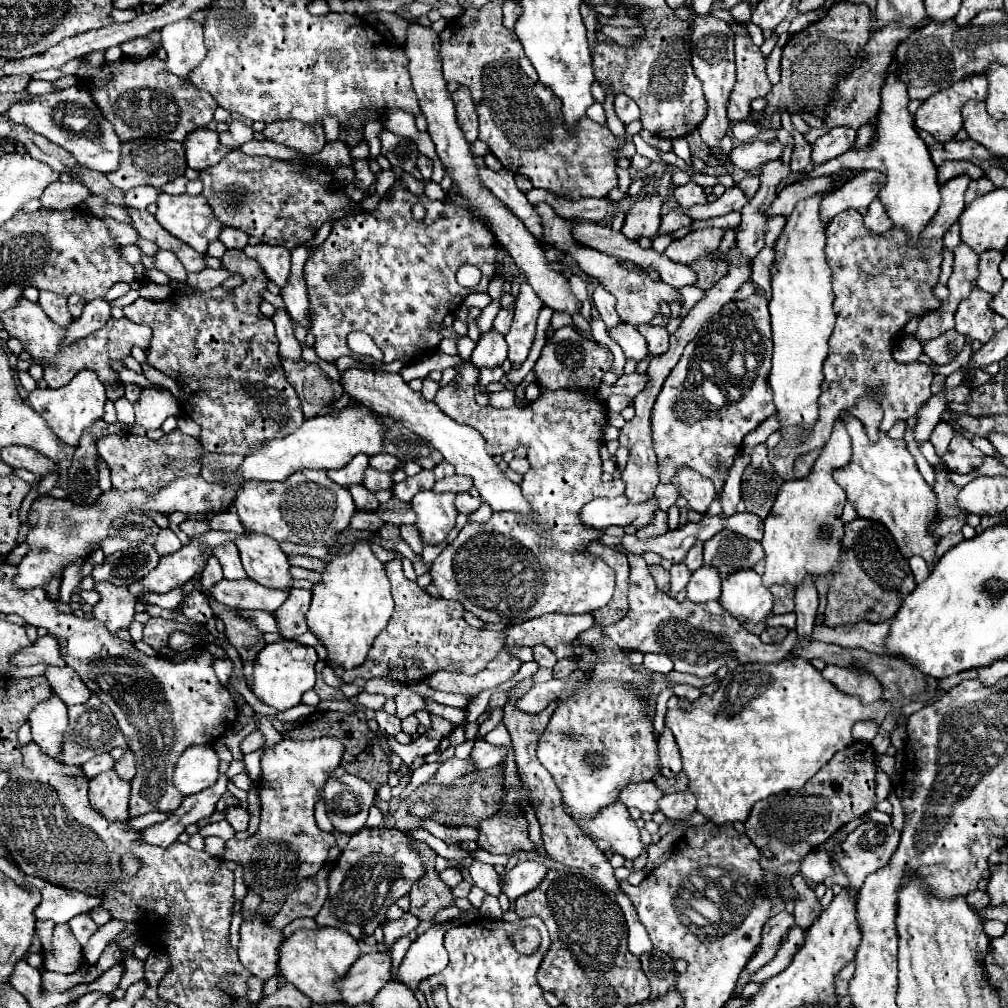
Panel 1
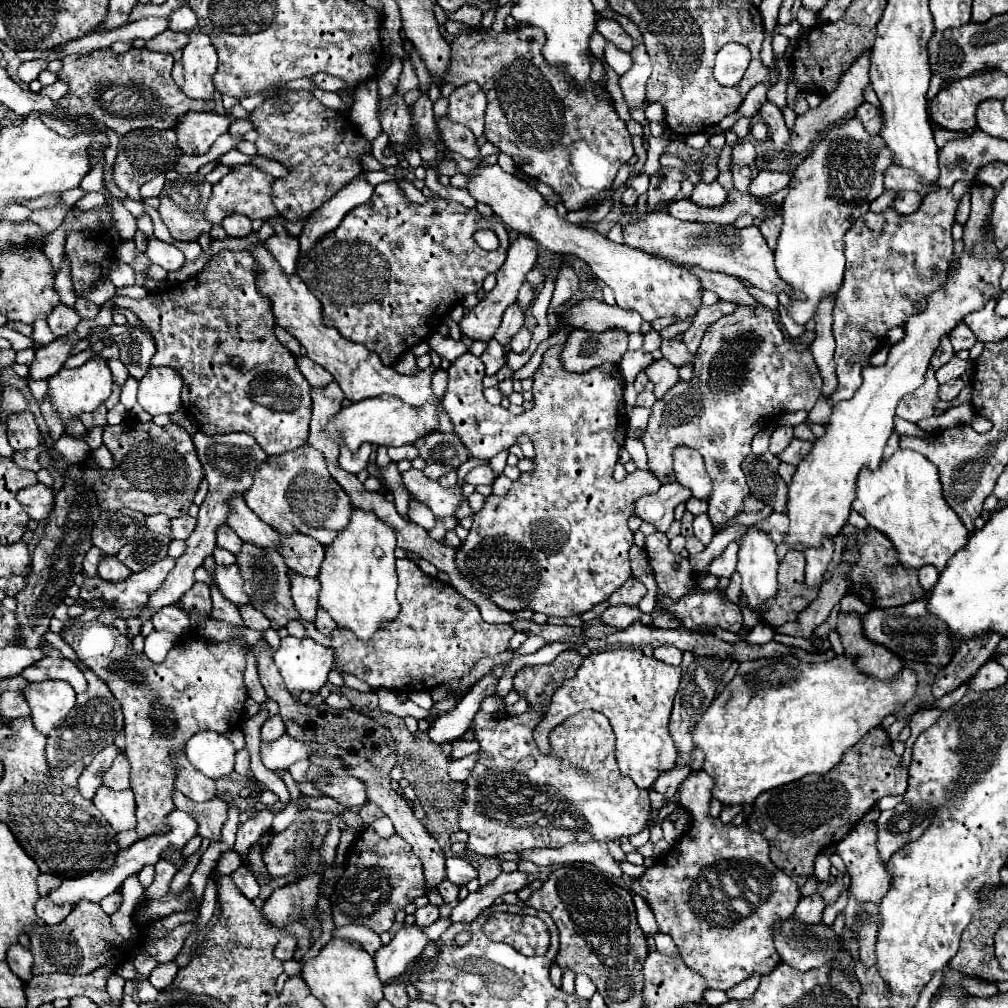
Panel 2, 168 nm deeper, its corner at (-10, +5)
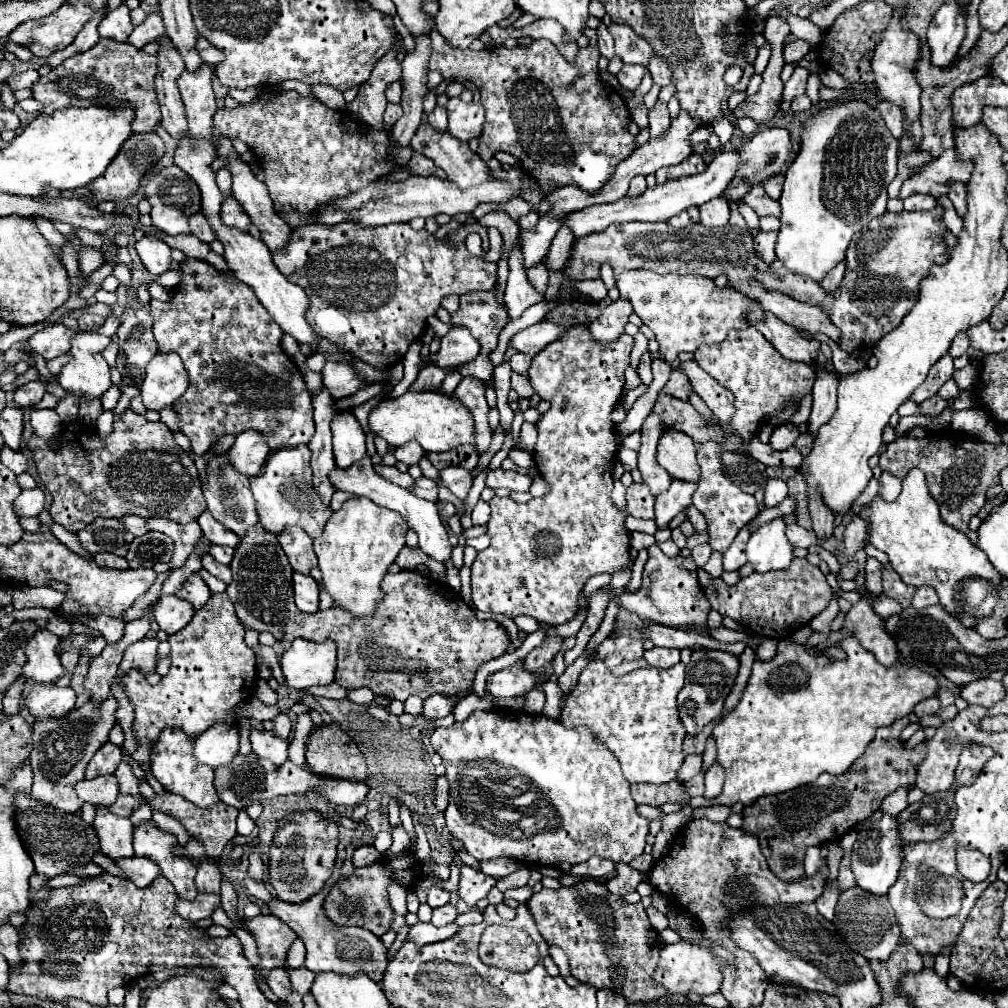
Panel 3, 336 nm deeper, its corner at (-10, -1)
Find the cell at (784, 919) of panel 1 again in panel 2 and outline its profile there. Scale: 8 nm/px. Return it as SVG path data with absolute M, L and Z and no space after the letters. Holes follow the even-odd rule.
M820 894L802 898L794 910L794 918L802 924L818 924L822 920L822 910L824 910L824 900Z

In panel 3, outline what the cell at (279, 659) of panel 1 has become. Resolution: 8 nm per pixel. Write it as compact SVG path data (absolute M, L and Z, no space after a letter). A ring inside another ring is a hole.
M296 638L284 652L280 666L292 690L332 684L336 672L336 644L332 640L312 642Z

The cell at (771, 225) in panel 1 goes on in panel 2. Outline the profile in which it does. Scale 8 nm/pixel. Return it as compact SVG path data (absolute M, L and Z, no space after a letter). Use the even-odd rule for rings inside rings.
M780 214L770 216L770 218L764 218L764 222L760 224L760 232L762 232L764 240L768 242L770 250L774 250L774 246L776 246L776 242L778 242L780 228L782 228L782 216L780 216Z

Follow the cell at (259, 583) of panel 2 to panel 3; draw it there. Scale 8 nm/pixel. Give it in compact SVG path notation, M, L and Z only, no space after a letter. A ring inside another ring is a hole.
M260 524L258 528L250 528L246 536L240 538L236 546L236 554L230 562L232 582L226 592L236 606L236 614L242 620L244 628L252 628L256 632L270 632L276 640L292 642L296 638L308 638L314 642L334 640L338 646L338 668L336 682L344 688L370 688L374 694L388 696L392 700L404 702L408 696L428 698L432 694L442 694L446 698L454 698L460 692L466 692L472 686L474 672L480 664L498 658L508 648L508 632L496 620L480 620L476 612L462 600L462 596L442 582L434 582L428 576L422 576L412 570L400 570L398 574L386 574L382 580L382 600L372 616L354 618L344 608L332 606L328 610L318 610L314 614L306 614L296 608L292 576L288 556L282 552L274 534L266 532Z

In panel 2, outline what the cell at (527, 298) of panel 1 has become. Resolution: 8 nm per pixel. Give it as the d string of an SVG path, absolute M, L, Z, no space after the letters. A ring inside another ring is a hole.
M522 326L522 328L520 328L520 332L512 338L510 346L512 346L512 350L514 350L514 352L522 354L522 352L526 352L526 350L528 350L530 340L532 340L532 330L530 330L528 326Z

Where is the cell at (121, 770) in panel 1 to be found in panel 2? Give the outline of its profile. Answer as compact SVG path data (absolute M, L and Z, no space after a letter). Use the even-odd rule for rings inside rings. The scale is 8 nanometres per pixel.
M120 752L112 762L110 770L104 774L104 786L112 790L130 788L130 762L126 762L126 754Z

